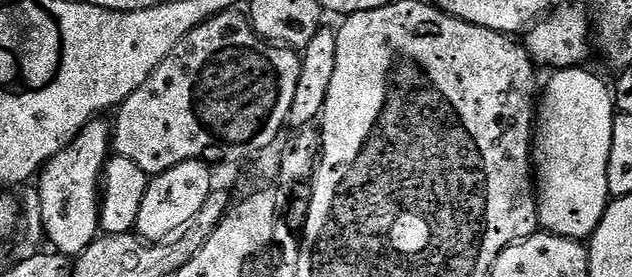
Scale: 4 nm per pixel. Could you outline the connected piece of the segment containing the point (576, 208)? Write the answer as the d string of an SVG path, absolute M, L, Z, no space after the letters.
M584 66L554 70L549 84L544 84L535 107L535 130L531 162L537 196L537 222L550 235L578 241L588 240L595 233L611 196L607 185L607 165L611 157L611 133L615 118L613 92L597 75Z

